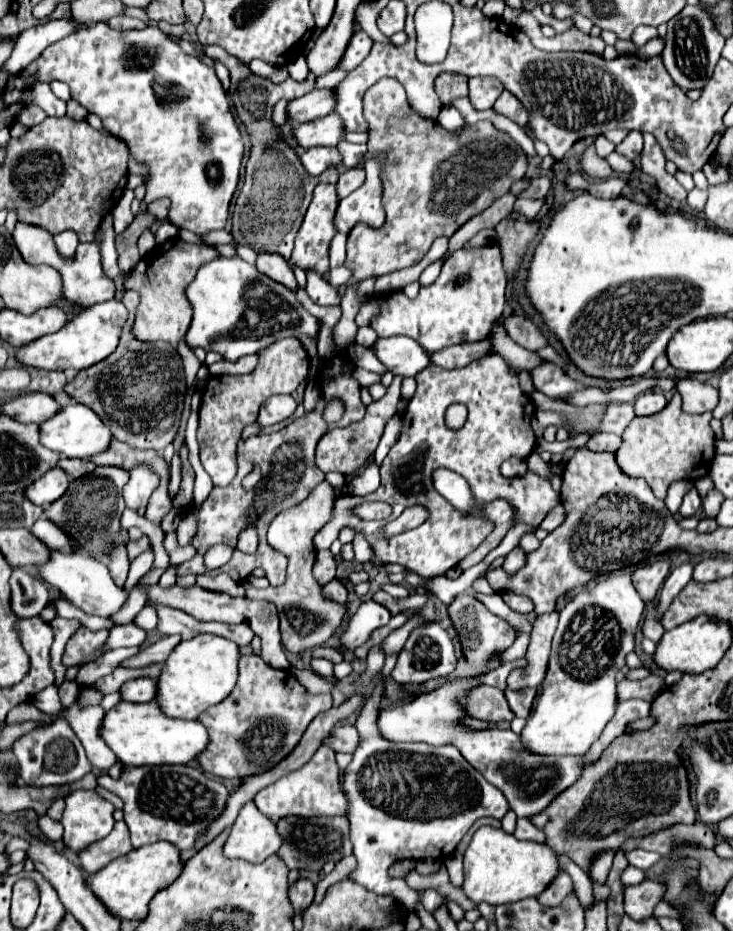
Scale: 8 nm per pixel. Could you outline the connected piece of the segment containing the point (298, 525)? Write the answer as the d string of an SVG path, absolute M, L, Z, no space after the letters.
M324 481L320 483L298 507L282 511L274 517L268 529L268 543L288 557L288 579L282 587L268 589L248 589L250 599L268 599L276 603L280 615L282 645L290 653L304 653L322 645L340 625L346 615L346 607L322 597L322 587L312 577L312 568L316 559L313 537L332 519L334 513L334 487Z

